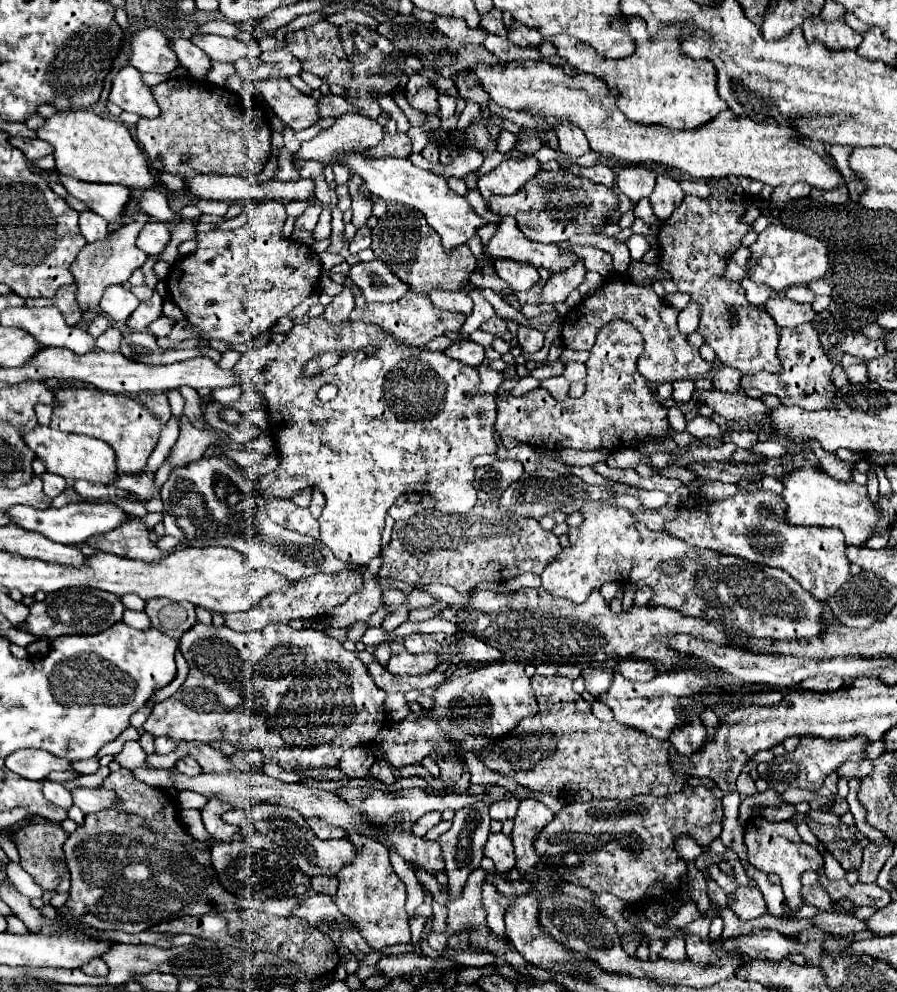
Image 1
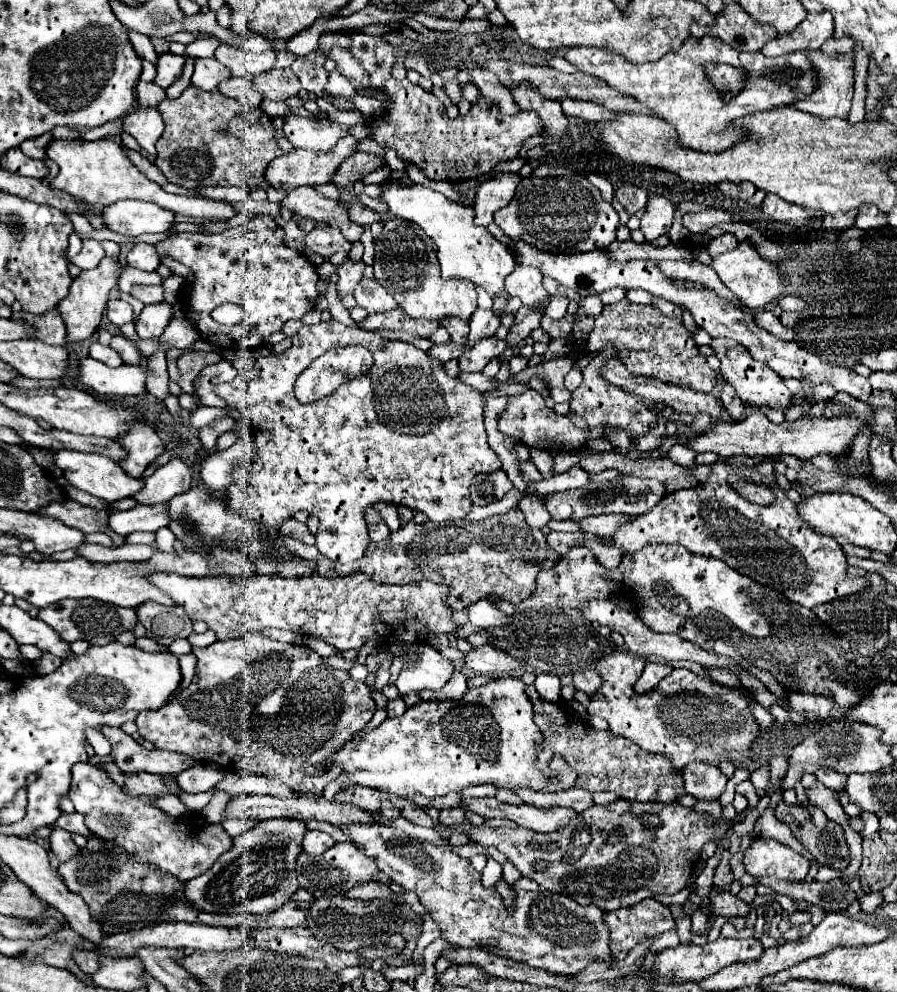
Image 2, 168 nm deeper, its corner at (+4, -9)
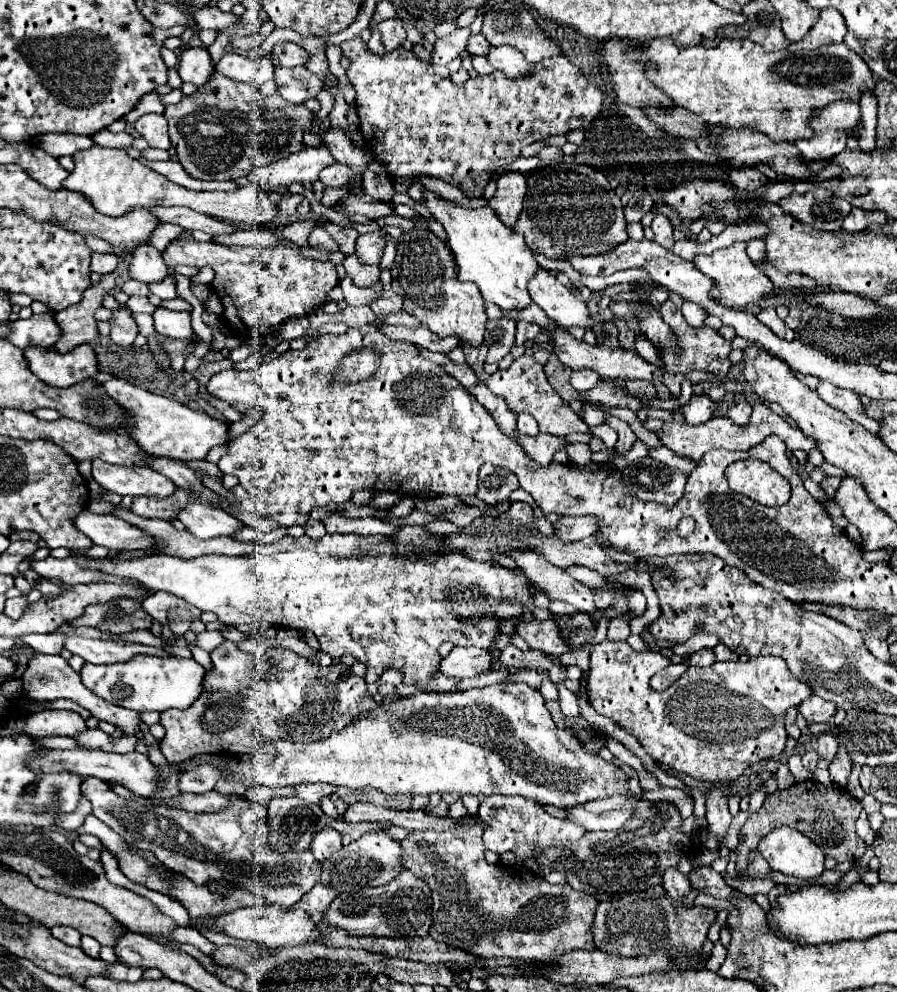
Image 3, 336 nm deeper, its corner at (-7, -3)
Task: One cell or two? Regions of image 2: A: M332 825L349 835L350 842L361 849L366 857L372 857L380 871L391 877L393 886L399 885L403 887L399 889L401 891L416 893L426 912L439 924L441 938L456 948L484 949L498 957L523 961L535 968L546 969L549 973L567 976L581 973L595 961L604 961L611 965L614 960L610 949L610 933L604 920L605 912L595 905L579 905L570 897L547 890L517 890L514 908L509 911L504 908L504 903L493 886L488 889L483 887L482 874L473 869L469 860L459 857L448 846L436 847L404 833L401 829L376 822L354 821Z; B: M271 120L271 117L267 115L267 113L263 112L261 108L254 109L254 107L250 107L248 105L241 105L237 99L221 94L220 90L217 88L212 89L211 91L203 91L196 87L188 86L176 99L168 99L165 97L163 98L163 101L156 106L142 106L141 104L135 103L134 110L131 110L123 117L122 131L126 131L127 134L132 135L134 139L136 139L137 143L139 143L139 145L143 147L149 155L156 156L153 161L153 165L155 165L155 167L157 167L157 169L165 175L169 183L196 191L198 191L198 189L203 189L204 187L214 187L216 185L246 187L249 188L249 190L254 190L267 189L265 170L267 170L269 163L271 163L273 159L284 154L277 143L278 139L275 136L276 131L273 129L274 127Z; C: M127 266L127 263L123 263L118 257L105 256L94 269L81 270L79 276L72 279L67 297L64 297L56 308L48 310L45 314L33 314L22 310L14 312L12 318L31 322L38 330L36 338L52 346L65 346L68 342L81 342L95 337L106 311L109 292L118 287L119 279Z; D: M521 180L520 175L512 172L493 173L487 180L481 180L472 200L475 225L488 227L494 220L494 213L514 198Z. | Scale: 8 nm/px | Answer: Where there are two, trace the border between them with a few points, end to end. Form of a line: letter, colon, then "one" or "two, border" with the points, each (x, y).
A: one
B: two, border (156, 105), (163, 122), (162, 133), (156, 139), (154, 145), (156, 155)
C: two, border (56, 308), (65, 325), (66, 339), (68, 341)
D: one

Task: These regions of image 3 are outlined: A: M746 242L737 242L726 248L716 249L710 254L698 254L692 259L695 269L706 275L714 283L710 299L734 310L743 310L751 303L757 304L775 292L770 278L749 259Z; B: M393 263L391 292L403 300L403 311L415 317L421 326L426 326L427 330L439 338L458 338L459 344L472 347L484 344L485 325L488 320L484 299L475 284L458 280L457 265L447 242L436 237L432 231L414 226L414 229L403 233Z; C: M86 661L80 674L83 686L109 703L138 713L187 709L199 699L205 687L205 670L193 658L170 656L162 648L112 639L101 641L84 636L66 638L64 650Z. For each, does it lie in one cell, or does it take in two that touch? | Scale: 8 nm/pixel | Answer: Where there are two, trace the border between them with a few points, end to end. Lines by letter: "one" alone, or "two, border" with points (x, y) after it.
A: one
B: one
C: two, border (171, 656), (136, 654), (128, 661), (119, 663), (86, 662)

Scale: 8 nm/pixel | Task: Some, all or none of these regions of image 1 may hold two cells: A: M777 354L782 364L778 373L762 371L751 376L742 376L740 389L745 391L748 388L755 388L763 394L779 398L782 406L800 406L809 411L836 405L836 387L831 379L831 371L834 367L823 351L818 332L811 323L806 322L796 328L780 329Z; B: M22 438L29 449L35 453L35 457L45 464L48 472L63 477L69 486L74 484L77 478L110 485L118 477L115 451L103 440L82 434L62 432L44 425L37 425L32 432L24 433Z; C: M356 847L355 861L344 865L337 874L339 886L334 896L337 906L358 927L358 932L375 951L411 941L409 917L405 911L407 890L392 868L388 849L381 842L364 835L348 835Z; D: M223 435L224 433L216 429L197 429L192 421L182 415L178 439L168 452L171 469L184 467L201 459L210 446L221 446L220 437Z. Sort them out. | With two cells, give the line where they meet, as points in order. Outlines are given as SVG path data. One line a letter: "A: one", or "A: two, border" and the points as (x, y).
A: one
B: one
C: one
D: one

